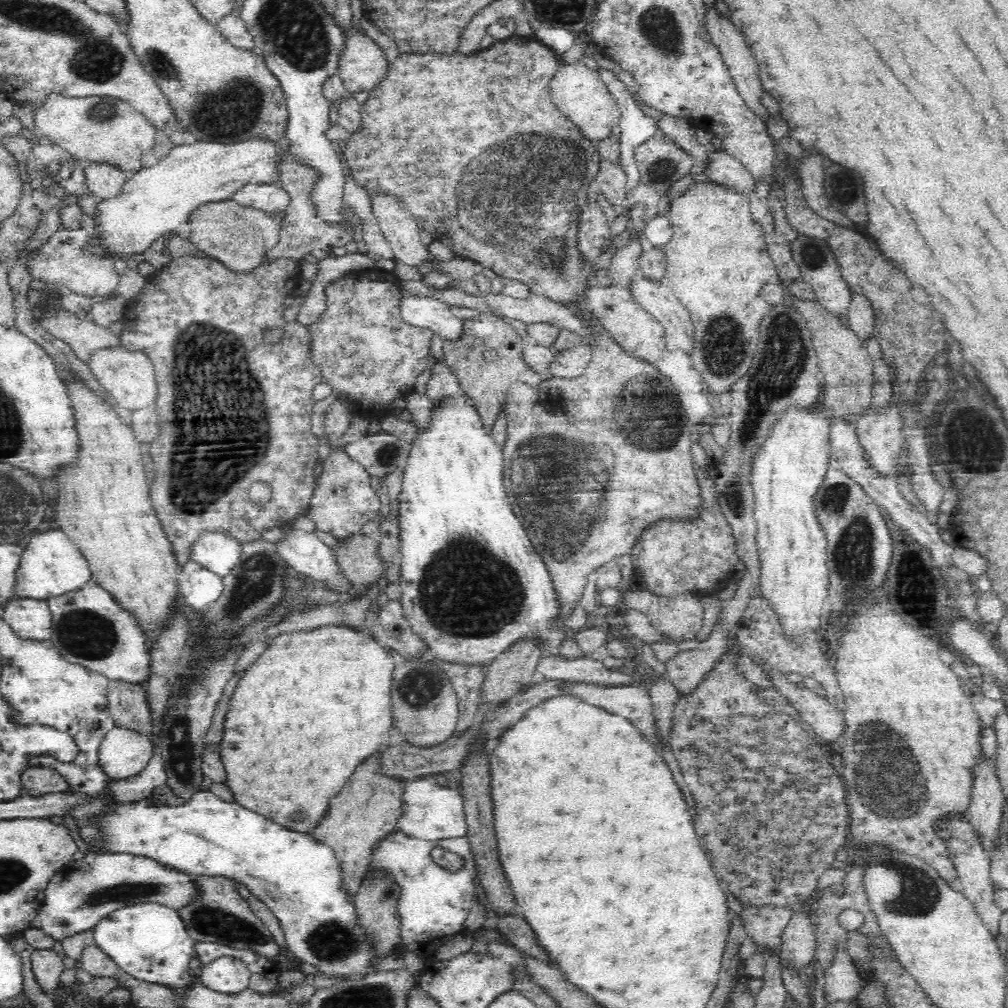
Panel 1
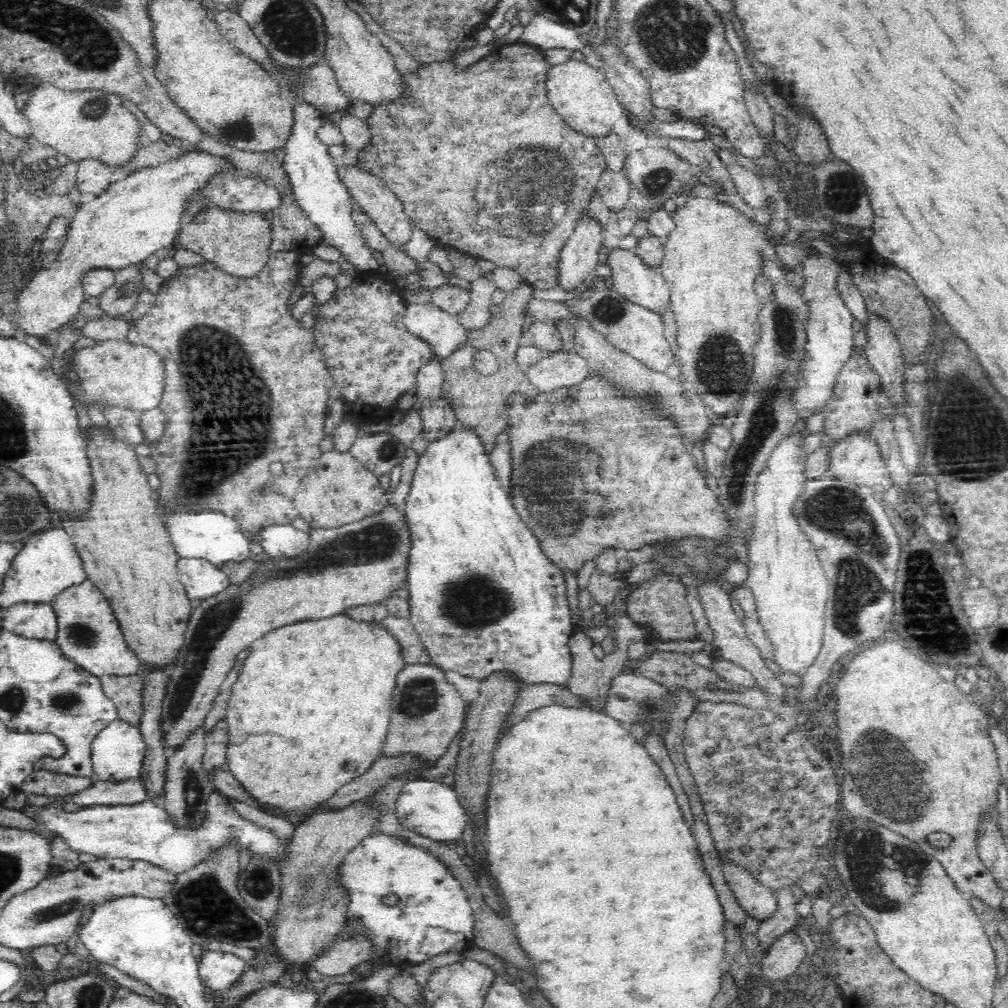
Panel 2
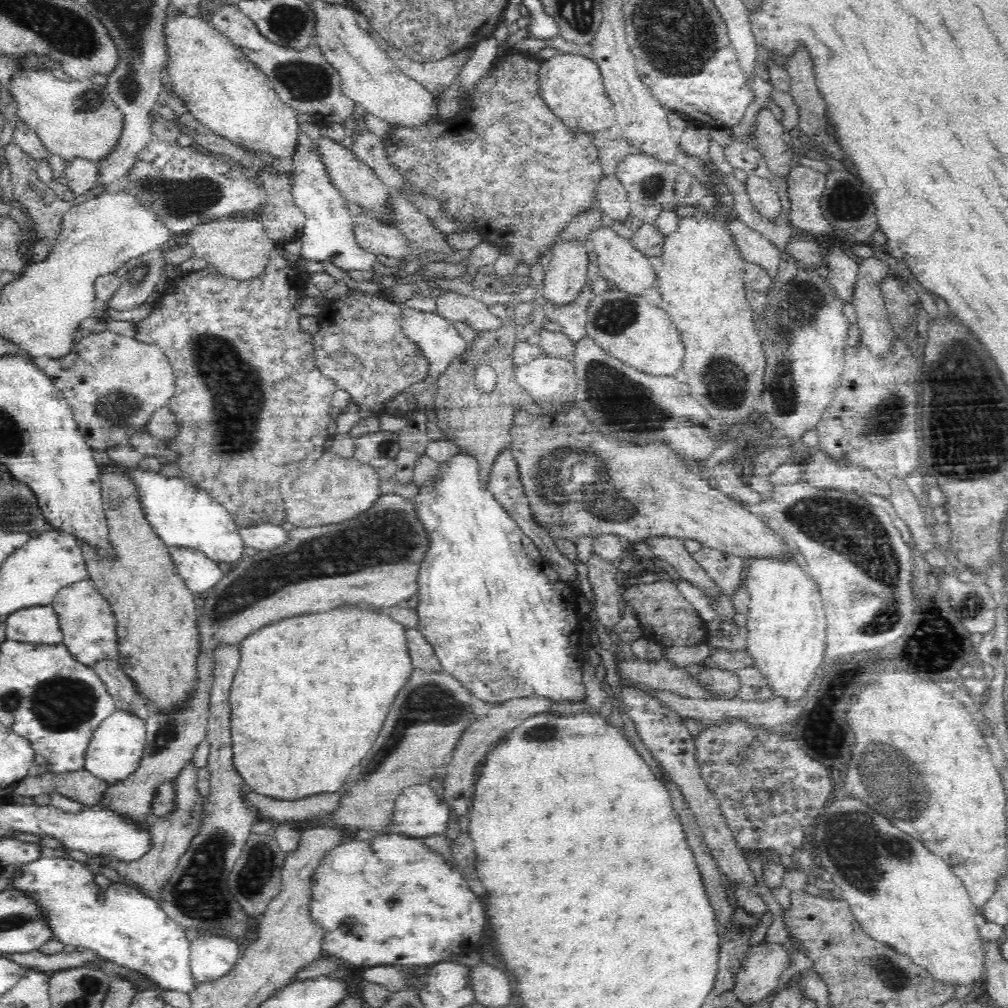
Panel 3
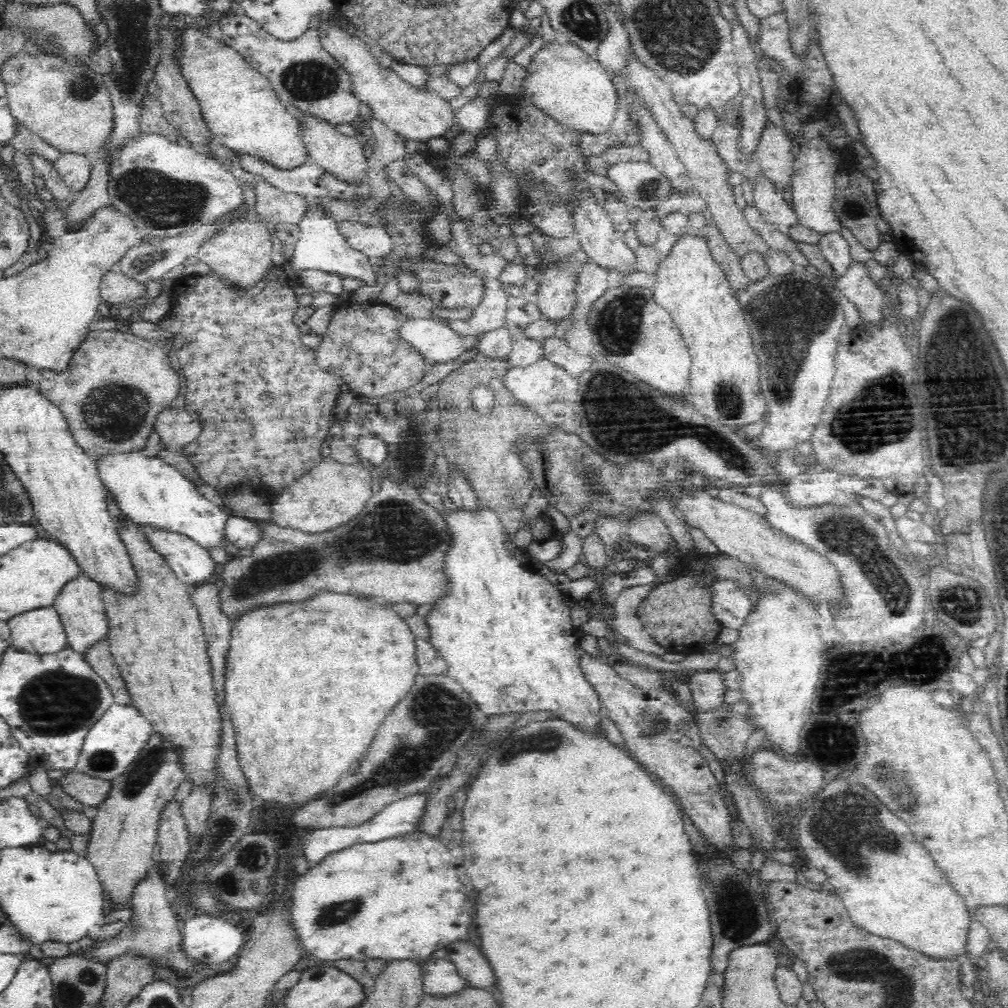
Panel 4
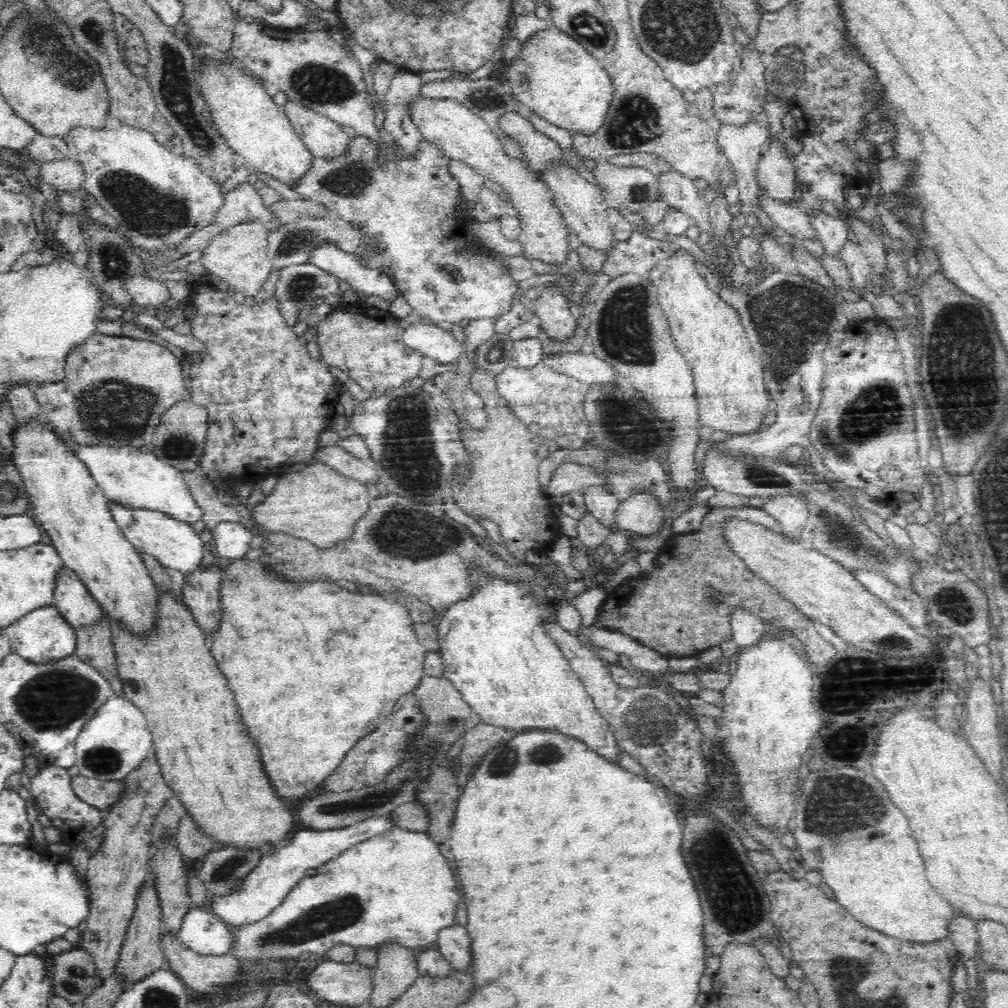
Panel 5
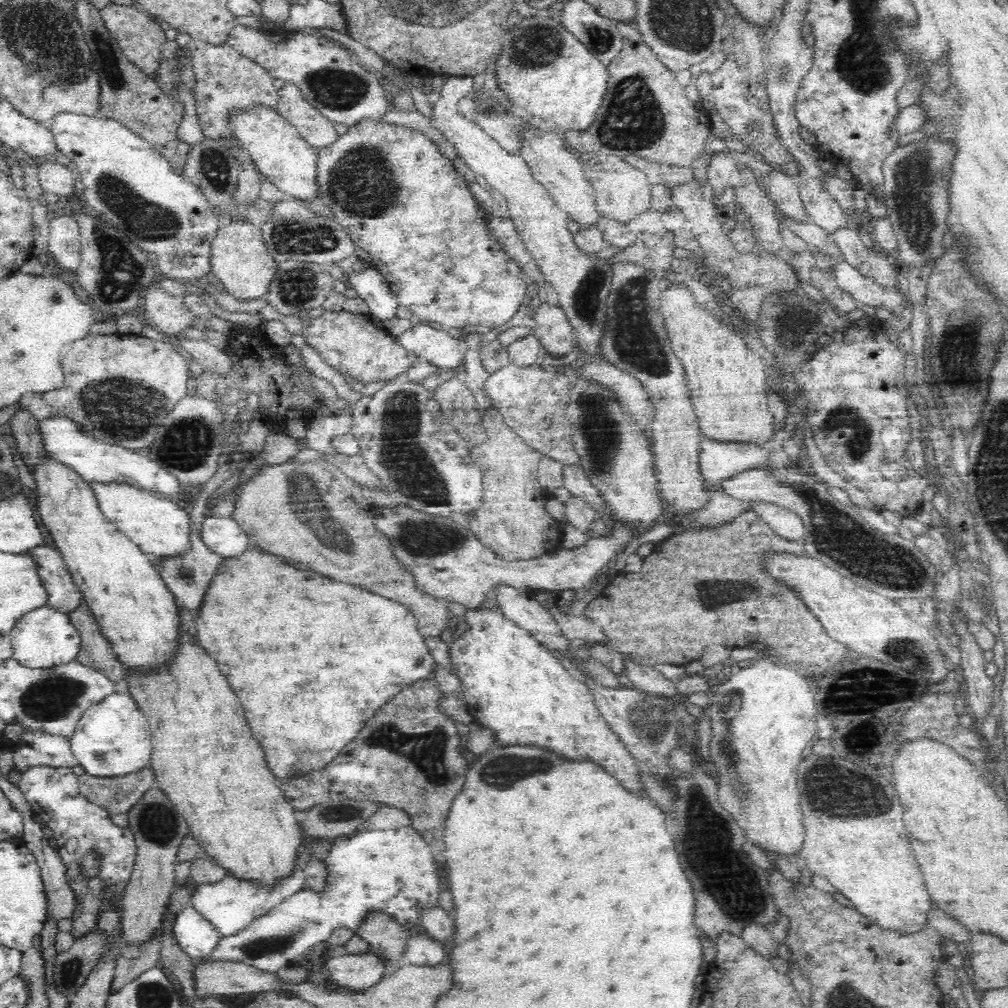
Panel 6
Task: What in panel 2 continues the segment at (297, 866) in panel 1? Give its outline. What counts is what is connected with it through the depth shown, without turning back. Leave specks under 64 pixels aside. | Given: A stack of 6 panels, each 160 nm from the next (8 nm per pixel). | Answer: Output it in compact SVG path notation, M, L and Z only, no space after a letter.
M214 792L210 796L208 809L208 822L206 826L200 826L196 830L188 830L187 828L176 828L173 822L167 817L166 811L161 803L146 799L143 802L134 805L96 805L81 806L78 812L64 812L57 810L52 806L30 806L26 805L21 809L22 814L44 827L44 830L51 832L58 838L61 838L74 852L94 854L102 859L127 858L131 861L143 861L153 866L164 869L172 874L180 874L183 871L190 870L192 866L196 866L198 862L214 849L222 846L230 837L236 835L241 842L241 850L247 849L254 853L268 853L272 855L277 862L284 862L286 846L282 846L278 839L264 828L254 826L253 822L242 818L232 807L228 797Z

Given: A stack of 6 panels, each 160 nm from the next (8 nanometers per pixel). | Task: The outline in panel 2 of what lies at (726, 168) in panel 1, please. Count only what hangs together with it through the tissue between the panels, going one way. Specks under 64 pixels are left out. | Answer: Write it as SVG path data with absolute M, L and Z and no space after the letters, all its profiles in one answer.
M736 163L728 165L728 170L732 180L736 183L736 187L738 187L738 192L740 192L741 197L748 206L753 209L767 209L773 203L772 198L764 192L762 178L758 174L753 174Z

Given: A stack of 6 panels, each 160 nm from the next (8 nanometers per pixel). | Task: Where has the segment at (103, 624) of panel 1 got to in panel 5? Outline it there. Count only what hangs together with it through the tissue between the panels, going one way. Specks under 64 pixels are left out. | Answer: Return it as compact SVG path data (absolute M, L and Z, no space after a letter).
M60 567L55 572L54 579L55 583L51 605L59 610L59 613L66 619L66 622L69 622L73 626L74 630L79 626L85 625L86 623L93 623L95 620L104 617L99 604L91 597L91 594L86 590L86 587L73 570L70 570L68 567Z

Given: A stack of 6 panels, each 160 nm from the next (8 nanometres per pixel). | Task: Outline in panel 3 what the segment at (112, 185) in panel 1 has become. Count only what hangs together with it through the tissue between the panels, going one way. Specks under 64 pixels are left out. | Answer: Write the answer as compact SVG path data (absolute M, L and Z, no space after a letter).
M74 157L66 162L64 170L64 182L70 188L75 198L80 198L88 190L92 190L98 178L99 163L87 158Z

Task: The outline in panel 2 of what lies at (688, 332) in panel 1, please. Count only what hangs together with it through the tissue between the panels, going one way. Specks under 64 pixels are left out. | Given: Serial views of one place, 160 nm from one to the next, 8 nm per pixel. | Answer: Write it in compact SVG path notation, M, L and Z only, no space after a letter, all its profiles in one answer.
M616 248L612 255L608 256L608 260L604 264L610 266L610 270L612 270L608 284L613 289L628 301L646 306L646 308L653 310L657 314L663 315L660 310L666 310L666 308L660 308L660 306L668 304L670 291L667 290L666 281L664 281L662 274L657 268L645 264L638 254L630 252L630 250L624 250L624 248Z

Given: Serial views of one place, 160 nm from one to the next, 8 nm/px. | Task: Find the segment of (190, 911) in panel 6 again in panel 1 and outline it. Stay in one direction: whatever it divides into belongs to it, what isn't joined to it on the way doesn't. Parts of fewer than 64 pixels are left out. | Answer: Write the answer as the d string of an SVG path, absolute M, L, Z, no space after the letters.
M220 956L207 962L197 973L197 978L204 986L224 994L237 993L248 988L250 977L247 964L229 956Z

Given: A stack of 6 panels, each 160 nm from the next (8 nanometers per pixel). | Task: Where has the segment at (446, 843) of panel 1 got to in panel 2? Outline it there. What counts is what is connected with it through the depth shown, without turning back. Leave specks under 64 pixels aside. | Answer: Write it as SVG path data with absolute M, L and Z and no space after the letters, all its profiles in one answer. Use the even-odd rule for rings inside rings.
M374 833L363 838L353 849L350 849L346 856L338 866L338 878L335 880L338 889L345 890L347 895L346 912L343 918L343 929L340 932L341 938L365 938L371 946L369 960L375 961L379 966L415 966L429 961L430 958L437 957L438 954L446 954L446 952L458 952L468 948L472 949L474 944L473 928L475 924L474 910L470 908L470 902L466 896L466 891L462 890L460 882L450 874L448 868L440 863L437 858L432 858L425 850L418 848L414 843L408 843L400 836L388 836L386 834ZM386 894L396 894L398 896L398 906L384 906L382 898Z

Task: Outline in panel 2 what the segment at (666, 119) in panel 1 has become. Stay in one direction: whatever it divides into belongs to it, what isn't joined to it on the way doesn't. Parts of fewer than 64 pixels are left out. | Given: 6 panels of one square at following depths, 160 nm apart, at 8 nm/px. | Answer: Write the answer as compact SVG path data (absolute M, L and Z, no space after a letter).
M670 137L668 146L682 160L689 162L697 170L702 170L711 180L719 182L723 193L740 194L736 183L730 176L728 166L720 161L720 158L716 155L716 148L709 141Z

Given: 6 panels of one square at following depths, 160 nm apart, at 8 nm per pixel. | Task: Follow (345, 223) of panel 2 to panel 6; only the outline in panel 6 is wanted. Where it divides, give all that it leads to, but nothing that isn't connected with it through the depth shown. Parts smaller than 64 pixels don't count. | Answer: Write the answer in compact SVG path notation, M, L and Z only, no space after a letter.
M367 266L363 272L353 273L349 280L352 288L357 291L357 296L364 299L369 306L369 314L380 322L397 319L398 299L378 270Z

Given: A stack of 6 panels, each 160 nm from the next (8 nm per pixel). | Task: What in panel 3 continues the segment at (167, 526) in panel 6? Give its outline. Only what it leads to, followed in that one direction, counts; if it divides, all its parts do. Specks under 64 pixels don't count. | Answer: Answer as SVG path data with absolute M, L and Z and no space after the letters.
M169 546L175 570L193 593L207 592L225 575L216 561L192 547Z

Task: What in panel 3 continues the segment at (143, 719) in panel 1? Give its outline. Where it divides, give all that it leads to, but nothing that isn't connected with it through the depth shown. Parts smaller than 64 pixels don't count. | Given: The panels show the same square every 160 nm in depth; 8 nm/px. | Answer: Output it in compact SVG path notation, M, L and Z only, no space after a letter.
M98 659L92 667L114 697L117 710L134 713L145 720L148 718L147 701L138 694L134 683L124 674L117 659Z

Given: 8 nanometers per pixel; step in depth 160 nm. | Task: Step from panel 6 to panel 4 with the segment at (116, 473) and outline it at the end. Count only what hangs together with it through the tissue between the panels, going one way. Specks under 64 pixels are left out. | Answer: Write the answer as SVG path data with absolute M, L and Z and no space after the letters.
M142 451L105 454L94 461L105 489L112 494L114 502L129 521L186 534L206 550L218 546L228 549L223 532L229 516L202 497L194 483L170 463L159 456L144 456Z

